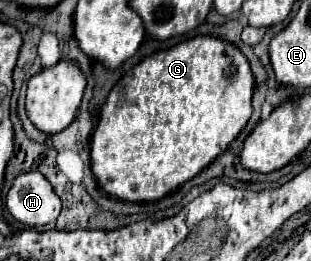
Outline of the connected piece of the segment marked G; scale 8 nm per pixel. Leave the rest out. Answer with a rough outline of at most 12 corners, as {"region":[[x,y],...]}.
{"region":[[229,41],[145,57],[109,93],[91,171],[121,201],[193,179],[251,117]]}

